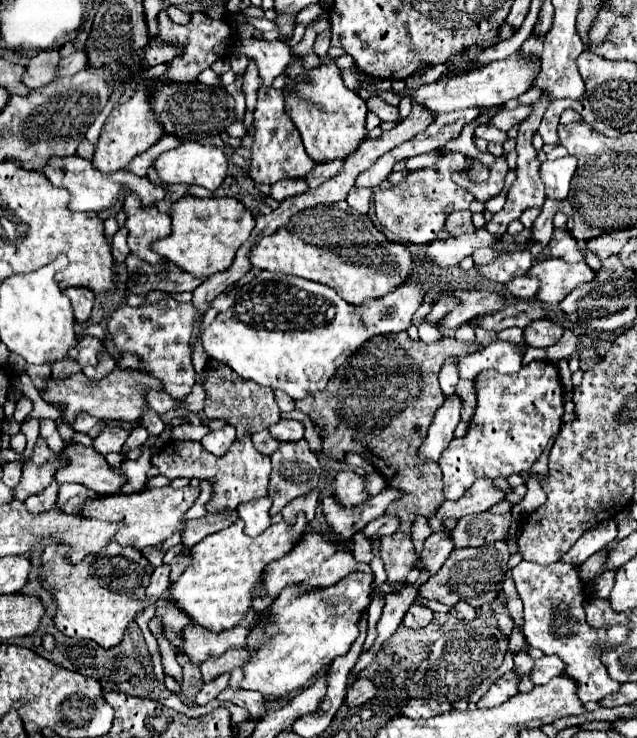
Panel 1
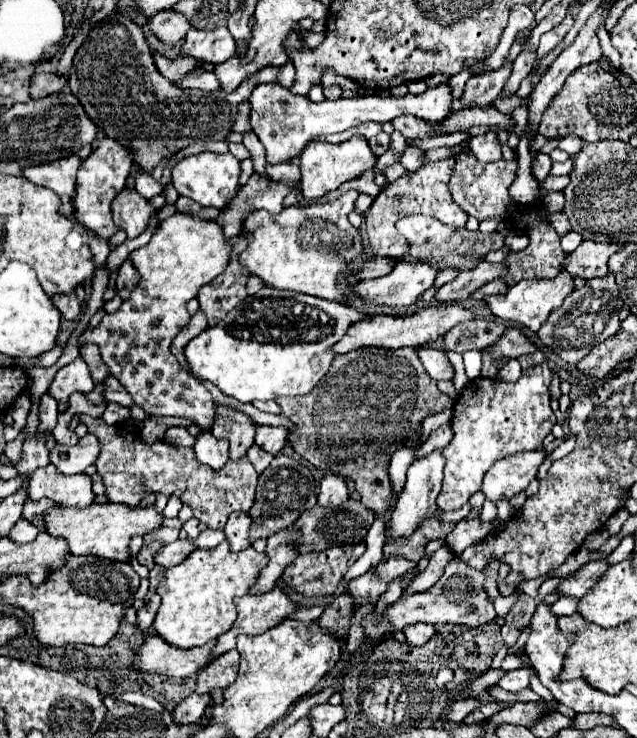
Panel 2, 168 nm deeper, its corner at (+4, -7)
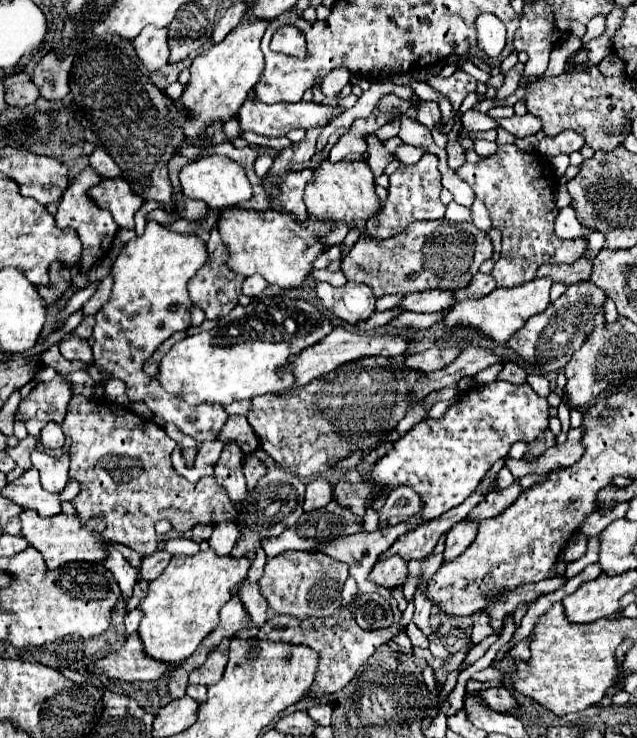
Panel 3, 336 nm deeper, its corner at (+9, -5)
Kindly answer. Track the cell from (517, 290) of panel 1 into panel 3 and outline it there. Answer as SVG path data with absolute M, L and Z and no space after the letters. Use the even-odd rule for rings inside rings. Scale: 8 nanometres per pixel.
M477 273L471 287L465 287L463 291L455 291L455 301L461 301L461 299L473 299L473 297L485 297L487 293L491 293L495 289L495 281L491 279L491 275L483 275L483 273Z

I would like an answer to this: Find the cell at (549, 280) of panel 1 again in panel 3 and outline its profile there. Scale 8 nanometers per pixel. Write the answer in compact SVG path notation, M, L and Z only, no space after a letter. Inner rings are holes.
M541 277L541 279L533 279L527 281L523 285L511 287L511 289L495 289L489 295L485 295L483 299L465 299L465 301L457 301L453 305L453 309L447 313L447 317L443 319L443 325L447 329L447 333L453 331L453 327L469 327L469 329L477 329L479 333L483 333L485 337L493 339L495 343L507 343L507 339L519 331L523 327L523 323L545 311L549 307L549 289L551 289L551 279Z

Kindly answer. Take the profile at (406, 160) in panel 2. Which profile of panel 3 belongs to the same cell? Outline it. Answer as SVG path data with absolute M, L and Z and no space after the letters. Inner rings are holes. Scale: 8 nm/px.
M367 135L365 141L367 141L367 153L369 153L367 165L371 167L373 175L379 177L379 175L383 175L383 169L393 161L393 155L385 151L383 141L379 141L375 135Z

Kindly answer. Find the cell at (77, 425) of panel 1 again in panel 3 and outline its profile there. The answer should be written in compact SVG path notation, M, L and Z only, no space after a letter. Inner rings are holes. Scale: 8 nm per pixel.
M47 423L47 427L43 427L41 445L47 449L59 449L65 445L65 435L57 423Z

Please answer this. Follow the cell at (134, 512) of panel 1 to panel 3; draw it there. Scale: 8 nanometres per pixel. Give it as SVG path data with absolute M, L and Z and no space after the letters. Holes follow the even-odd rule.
M21 511L19 515L21 519L21 535L27 539L27 543L31 547L35 547L43 559L45 559L45 567L47 569L57 569L61 565L67 563L81 563L81 561L103 561L107 555L107 547L103 547L103 519L89 519L87 525L83 527L79 523L77 515L53 515L51 519L39 519L39 515L35 515L35 511Z

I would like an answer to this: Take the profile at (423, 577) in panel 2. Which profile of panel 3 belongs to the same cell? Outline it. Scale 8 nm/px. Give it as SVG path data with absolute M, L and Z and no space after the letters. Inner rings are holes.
M461 521L457 523L449 533L447 533L447 543L445 543L445 561L447 559L455 559L455 555L459 555L463 549L469 547L469 543L473 543L475 535L477 535L479 525L475 521Z

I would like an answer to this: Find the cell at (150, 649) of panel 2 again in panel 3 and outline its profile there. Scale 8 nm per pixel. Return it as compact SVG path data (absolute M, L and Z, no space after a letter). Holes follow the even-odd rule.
M133 633L119 651L87 665L89 673L119 681L155 681L171 669L173 667L163 667L163 663L155 663L155 659L147 659L147 655L143 655L143 645L139 643L137 633Z

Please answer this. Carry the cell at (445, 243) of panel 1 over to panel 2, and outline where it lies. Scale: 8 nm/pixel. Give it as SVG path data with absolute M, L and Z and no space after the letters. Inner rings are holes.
M400 261L390 275L360 281L352 293L382 305L412 305L434 285L436 275L438 269L430 261Z

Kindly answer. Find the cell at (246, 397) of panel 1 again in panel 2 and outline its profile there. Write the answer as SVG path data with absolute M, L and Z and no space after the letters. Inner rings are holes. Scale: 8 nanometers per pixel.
M214 403L216 419L212 421L210 433L214 437L222 437L230 441L230 459L236 461L240 459L252 445L254 445L254 435L256 435L256 423L252 421L250 415L224 407L220 403Z

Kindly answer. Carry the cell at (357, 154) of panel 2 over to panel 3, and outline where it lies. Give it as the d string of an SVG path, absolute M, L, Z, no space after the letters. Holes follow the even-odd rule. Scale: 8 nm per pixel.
M323 161L321 167L315 169L311 183L305 187L305 205L309 215L315 215L319 221L331 221L333 227L347 223L349 229L359 229L361 237L367 235L367 221L381 211L373 173L365 161Z

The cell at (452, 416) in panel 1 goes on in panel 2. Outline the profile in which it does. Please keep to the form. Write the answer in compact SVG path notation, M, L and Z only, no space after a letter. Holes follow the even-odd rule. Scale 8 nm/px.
M434 449L432 453L416 459L410 467L408 467L408 479L406 479L406 485L398 497L398 503L396 503L396 509L392 513L392 525L390 525L390 535L396 535L396 537L408 537L414 533L416 525L428 517L428 515L436 515L440 521L457 524L460 521L467 518L470 513L469 503L466 503L458 511L453 511L453 514L447 514L442 511L438 511L436 507L436 497L440 493L440 485L442 485L442 469L444 469L444 455L442 455L442 449Z

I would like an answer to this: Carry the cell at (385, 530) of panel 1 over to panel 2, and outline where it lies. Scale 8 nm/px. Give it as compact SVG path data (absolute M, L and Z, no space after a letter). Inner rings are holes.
M354 543L354 545L340 545L334 549L326 549L320 553L300 553L292 565L288 565L288 571L284 571L284 583L296 587L298 593L304 597L318 597L318 595L332 595L336 593L336 587L342 579L342 575L348 571L348 567L366 551L366 543Z

